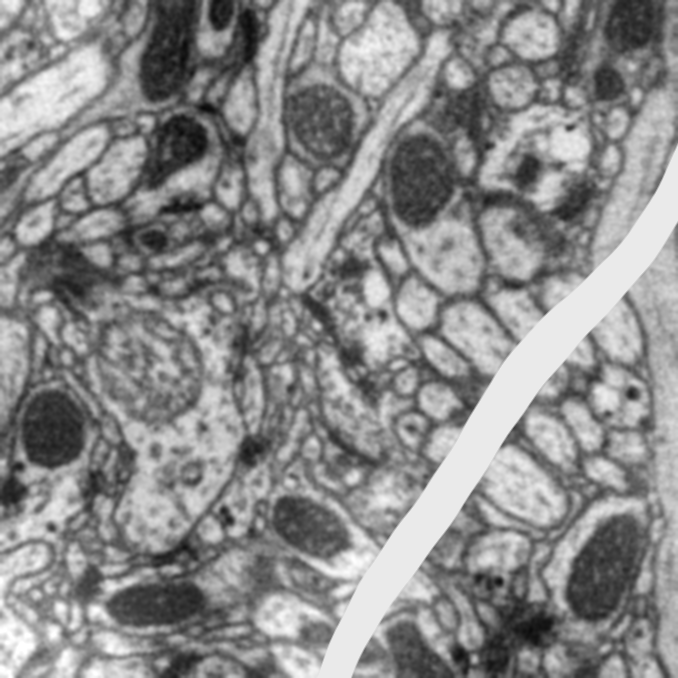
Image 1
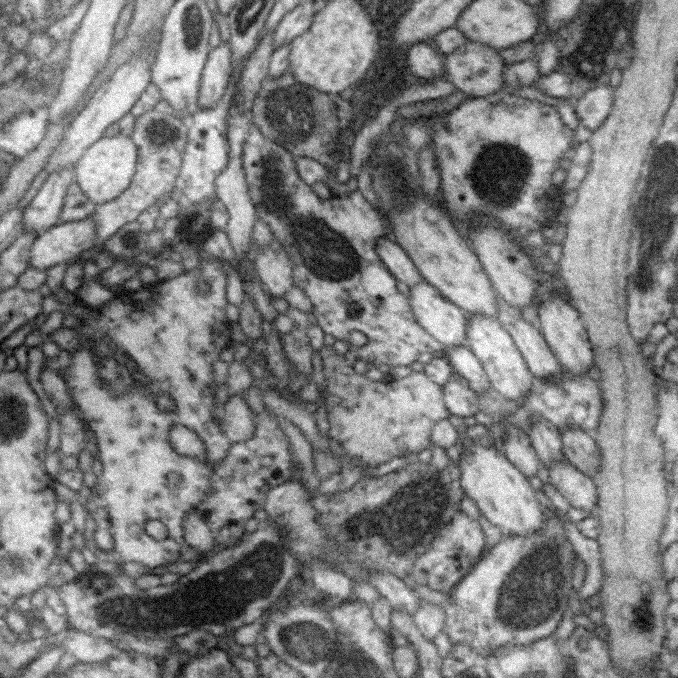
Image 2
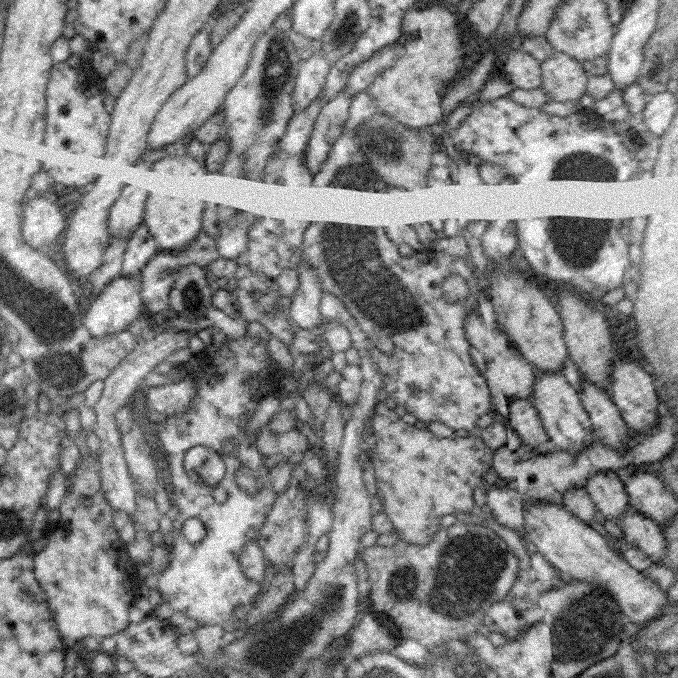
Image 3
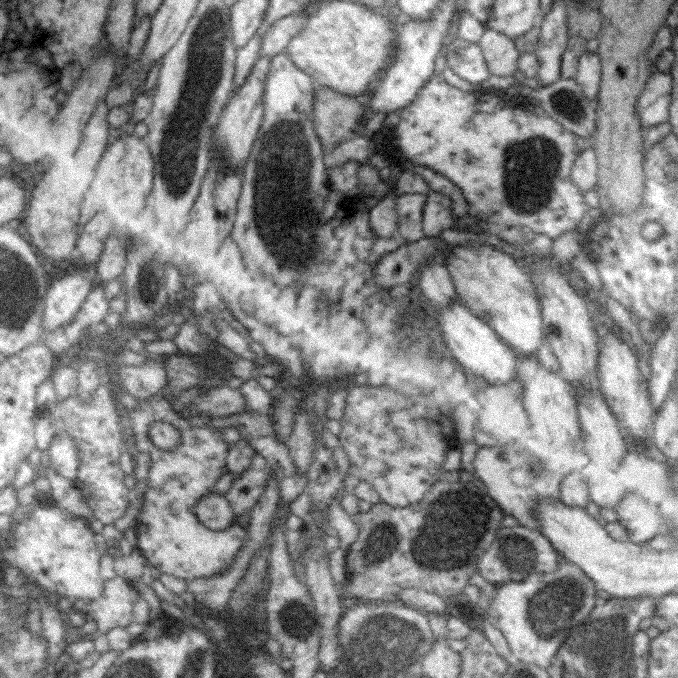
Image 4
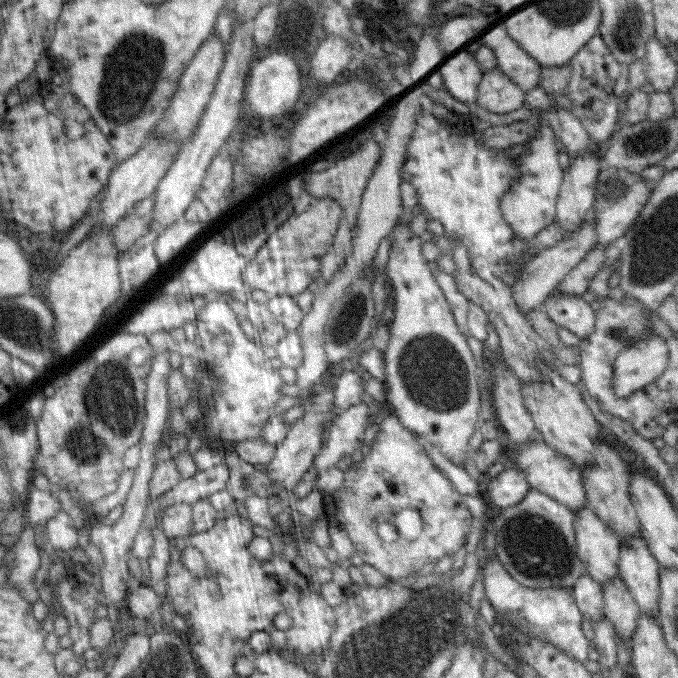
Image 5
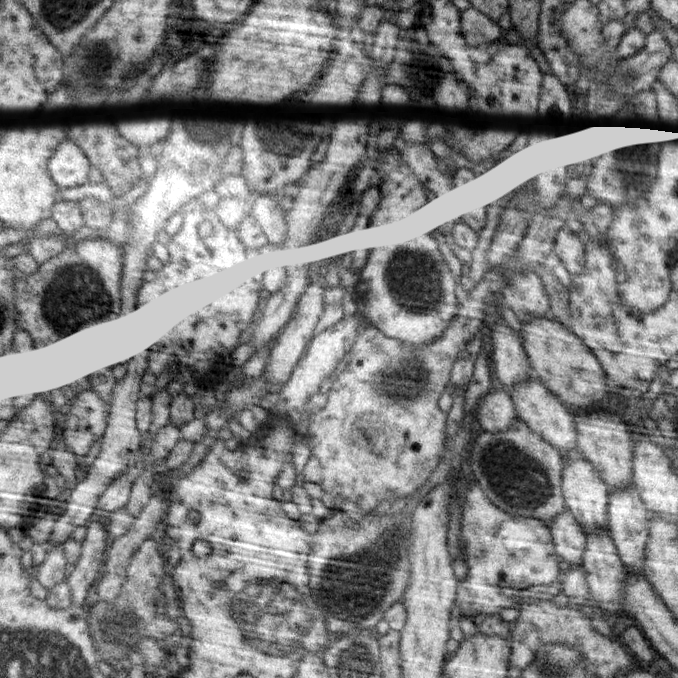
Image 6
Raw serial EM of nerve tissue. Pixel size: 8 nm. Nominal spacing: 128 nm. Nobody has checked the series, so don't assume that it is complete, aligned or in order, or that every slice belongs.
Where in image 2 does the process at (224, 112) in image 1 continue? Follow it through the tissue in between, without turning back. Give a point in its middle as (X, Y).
(219, 72)

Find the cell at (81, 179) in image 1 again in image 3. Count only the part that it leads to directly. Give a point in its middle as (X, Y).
(143, 245)

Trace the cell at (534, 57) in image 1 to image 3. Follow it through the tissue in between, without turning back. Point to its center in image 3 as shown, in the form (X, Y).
(583, 31)

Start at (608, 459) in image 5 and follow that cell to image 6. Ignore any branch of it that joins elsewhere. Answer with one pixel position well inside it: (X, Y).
(603, 437)

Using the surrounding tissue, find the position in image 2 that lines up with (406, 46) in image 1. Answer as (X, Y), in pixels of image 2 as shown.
(371, 40)

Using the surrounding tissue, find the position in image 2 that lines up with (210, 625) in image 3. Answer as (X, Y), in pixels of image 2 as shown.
(144, 570)

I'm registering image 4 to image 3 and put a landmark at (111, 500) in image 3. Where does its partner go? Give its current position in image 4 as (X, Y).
(73, 470)

